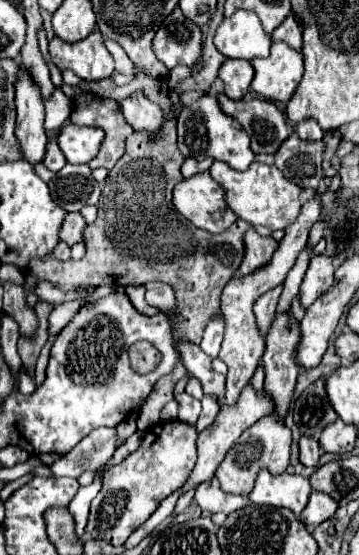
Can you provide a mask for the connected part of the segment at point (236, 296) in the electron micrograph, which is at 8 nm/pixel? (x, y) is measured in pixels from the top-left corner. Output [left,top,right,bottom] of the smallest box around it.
[220,191,320,403]

